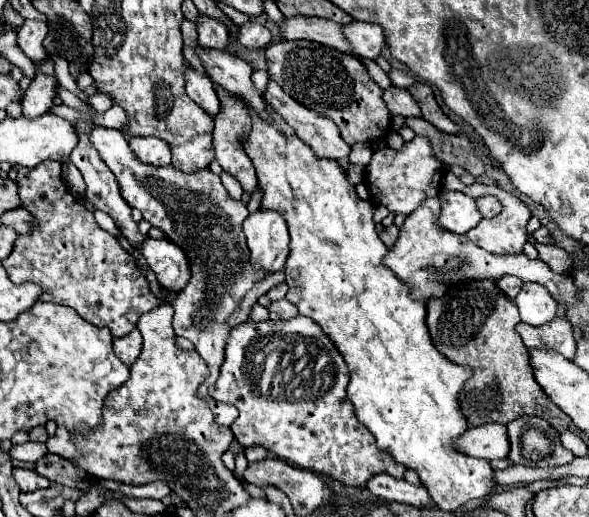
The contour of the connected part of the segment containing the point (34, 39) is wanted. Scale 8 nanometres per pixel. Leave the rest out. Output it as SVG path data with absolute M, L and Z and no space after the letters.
M27 20L19 34L17 34L17 46L25 52L27 58L31 58L33 62L43 62L43 58L47 58L47 50L43 46L43 40L48 33L48 25L46 22L37 22L37 20Z

